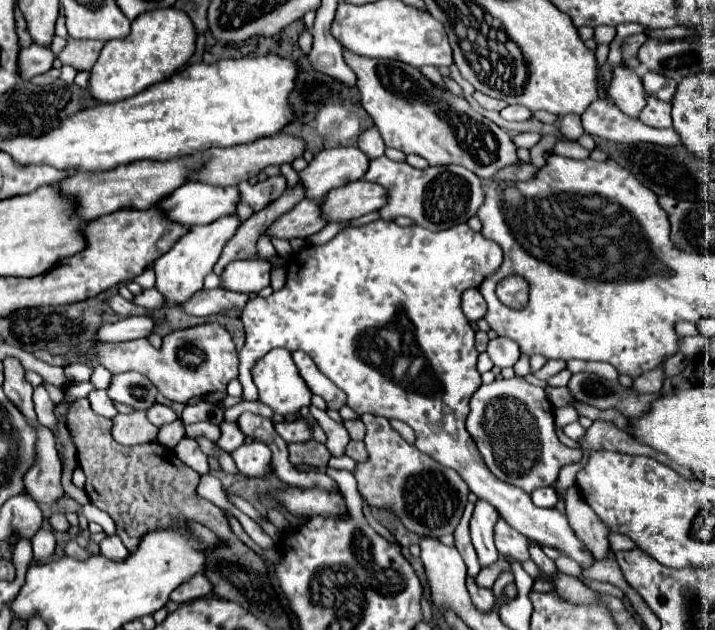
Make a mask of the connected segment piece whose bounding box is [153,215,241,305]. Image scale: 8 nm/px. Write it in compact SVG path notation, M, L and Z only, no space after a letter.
M225 215L225 219L217 219L217 223L189 227L189 231L175 243L175 247L171 247L153 263L153 271L157 277L155 287L165 295L165 305L179 305L203 287L203 279L213 271L213 265L217 263L223 245L235 235L239 225L239 215Z

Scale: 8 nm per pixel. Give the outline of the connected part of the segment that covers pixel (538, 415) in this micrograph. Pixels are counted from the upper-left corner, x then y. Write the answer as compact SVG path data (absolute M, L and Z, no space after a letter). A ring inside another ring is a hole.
M521 377L497 379L489 385L481 385L471 397L467 431L477 443L491 473L527 493L541 485L553 485L563 465L579 463L583 457L579 449L569 449L559 441L555 433L553 405L545 391L529 385Z

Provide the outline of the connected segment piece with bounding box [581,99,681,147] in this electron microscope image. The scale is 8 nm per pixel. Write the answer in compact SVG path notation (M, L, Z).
M597 99L583 115L581 125L585 133L615 141L615 143L657 143L663 147L679 147L681 141L673 129L647 127L639 119L623 115L613 103Z

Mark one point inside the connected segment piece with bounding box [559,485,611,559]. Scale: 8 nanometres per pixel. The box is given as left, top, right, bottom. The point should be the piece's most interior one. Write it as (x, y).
(589, 529)

